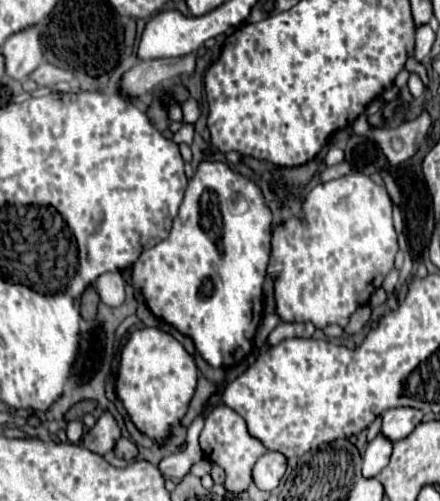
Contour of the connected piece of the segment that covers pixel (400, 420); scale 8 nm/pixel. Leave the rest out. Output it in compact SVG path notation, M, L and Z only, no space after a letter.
M391 408L383 414L381 434L387 436L391 442L407 438L417 424L421 424L423 412L415 408Z

